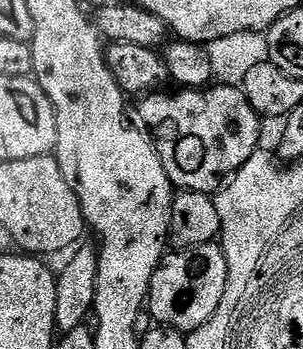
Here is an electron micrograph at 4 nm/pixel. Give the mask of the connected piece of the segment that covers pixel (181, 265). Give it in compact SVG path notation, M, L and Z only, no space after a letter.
M217 242L178 249L173 253L163 258L152 277L148 310L161 326L175 327L178 331L189 333L200 329L216 313L224 297L228 265Z

